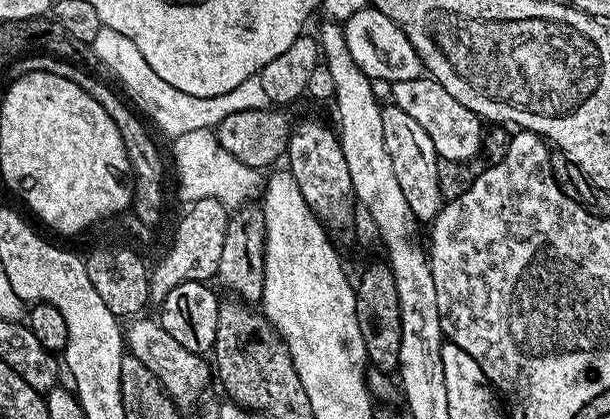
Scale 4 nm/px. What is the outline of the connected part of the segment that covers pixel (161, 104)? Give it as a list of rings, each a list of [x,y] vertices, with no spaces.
[[[101,25],[97,36],[90,43],[90,50],[93,50],[95,56],[123,82],[130,93],[134,94],[142,104],[141,111],[145,117],[150,122],[152,120],[169,138],[174,140],[178,135],[185,135],[188,132],[215,129],[217,124],[235,112],[265,110],[271,105],[258,74],[246,78],[242,84],[230,92],[218,96],[196,97],[190,93],[181,92],[174,85],[163,80],[162,76],[158,76],[158,72],[146,63],[146,58],[128,36],[106,25]]]

